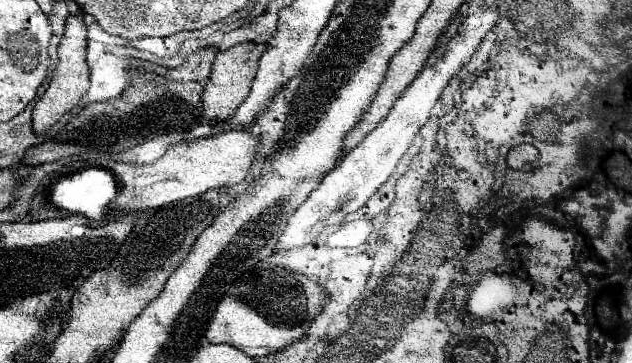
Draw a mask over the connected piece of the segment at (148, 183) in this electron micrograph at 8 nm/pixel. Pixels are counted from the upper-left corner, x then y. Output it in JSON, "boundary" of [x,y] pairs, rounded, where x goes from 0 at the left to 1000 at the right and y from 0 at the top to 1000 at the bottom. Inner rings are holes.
{"boundary":[[[353,361],[337,377],[315,377],[302,388],[283,388],[267,399],[264,421],[245,449],[195,449],[188,444],[188,581],[220,587],[239,570],[258,570],[274,554],[309,543],[328,521],[356,521],[391,488],[391,466],[403,421],[410,416],[410,383],[391,361]]]}

